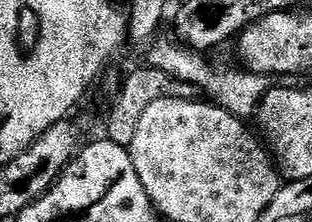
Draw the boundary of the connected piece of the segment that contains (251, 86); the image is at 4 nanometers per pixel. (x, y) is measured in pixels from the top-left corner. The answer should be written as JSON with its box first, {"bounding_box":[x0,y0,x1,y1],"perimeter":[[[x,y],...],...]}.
{"bounding_box":[146,37,273,120],"perimeter":[[[158,37],[149,47],[146,63],[155,69],[161,69],[165,74],[194,86],[210,103],[218,105],[235,117],[249,120],[256,115],[263,96],[273,86],[272,77],[257,75],[247,69],[221,62],[211,62],[204,53],[182,46],[174,39]]]}

